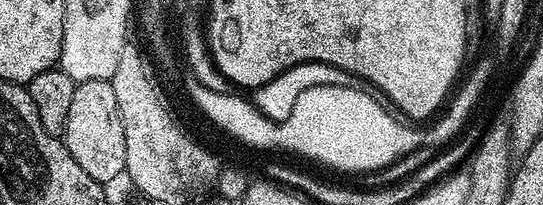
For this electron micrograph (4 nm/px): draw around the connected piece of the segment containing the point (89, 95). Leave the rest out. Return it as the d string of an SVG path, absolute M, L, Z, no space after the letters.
M109 79L76 83L62 141L70 156L74 156L78 165L94 180L109 184L119 174L121 177L125 173L126 135L122 133L122 116L118 112L118 100Z

